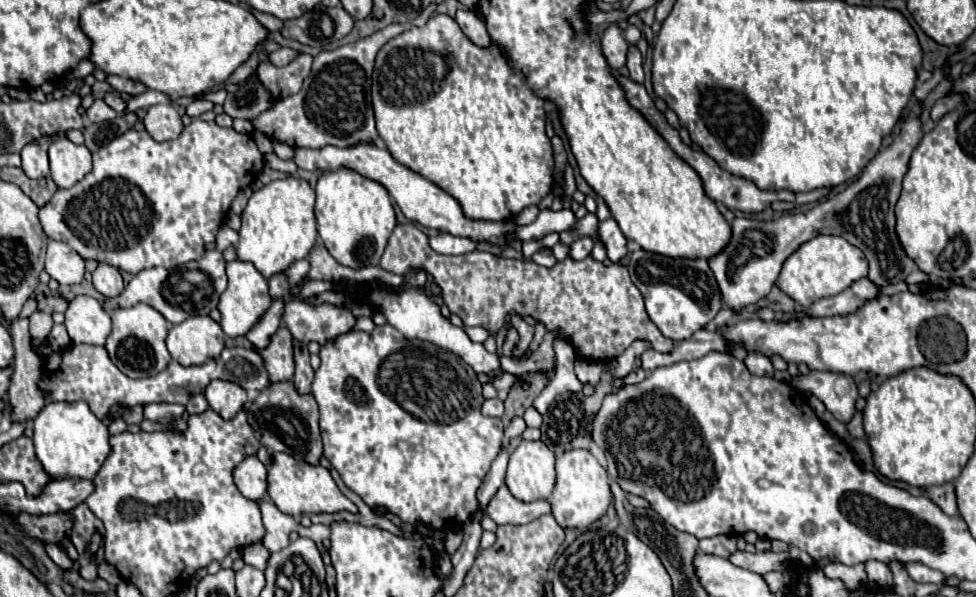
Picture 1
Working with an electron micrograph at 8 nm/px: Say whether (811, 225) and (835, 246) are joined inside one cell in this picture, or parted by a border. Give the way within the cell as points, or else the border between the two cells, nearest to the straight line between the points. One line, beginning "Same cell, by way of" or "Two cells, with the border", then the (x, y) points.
Two cells, with the border (797, 250), (808, 240), (823, 234), (841, 236), (856, 246), (857, 249), (862, 250), (862, 252)

